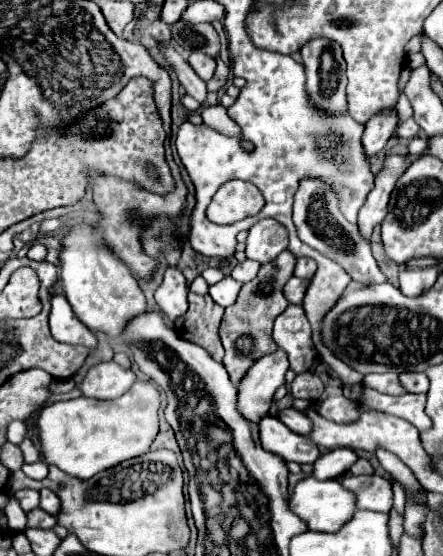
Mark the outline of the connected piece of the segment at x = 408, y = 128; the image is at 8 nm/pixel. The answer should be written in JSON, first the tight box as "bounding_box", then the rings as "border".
{"bounding_box":[398,119,418,139],"border":[[[408,119],[398,127],[398,137],[402,139],[412,139],[416,133],[418,133],[418,125],[414,119]]]}

